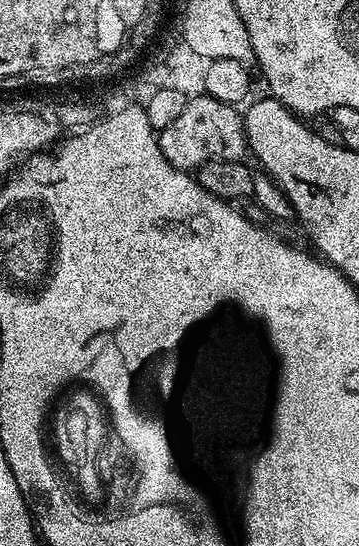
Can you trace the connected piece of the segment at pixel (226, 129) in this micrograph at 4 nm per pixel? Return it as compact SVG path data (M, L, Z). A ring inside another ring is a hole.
M191 97L182 115L174 121L174 146L165 147L166 157L183 168L202 168L215 162L237 162L245 159L248 154L246 123L239 107L227 102L221 102L218 98Z

